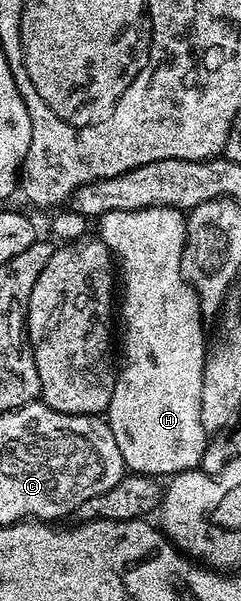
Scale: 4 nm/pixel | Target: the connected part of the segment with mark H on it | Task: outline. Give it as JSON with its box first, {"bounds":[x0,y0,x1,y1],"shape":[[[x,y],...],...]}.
{"bounds":[99,208,207,478],"shape":[[[140,208],[139,210],[115,210],[114,212],[104,213],[99,218],[99,224],[101,224],[101,229],[99,229],[99,235],[101,241],[109,247],[110,252],[113,253],[114,257],[119,261],[119,280],[125,283],[125,293],[120,293],[119,296],[119,320],[125,323],[125,365],[120,365],[117,381],[115,382],[115,390],[111,394],[111,402],[107,409],[107,419],[111,430],[115,434],[115,443],[119,445],[119,454],[123,454],[123,462],[125,463],[126,469],[130,473],[140,474],[143,476],[150,476],[154,478],[172,478],[177,475],[178,472],[191,472],[194,471],[200,465],[201,459],[203,458],[205,445],[207,443],[207,433],[203,422],[201,421],[201,395],[203,394],[203,386],[205,385],[205,377],[207,375],[207,364],[205,368],[205,328],[201,325],[201,319],[203,319],[203,313],[201,310],[201,301],[198,300],[196,292],[189,287],[184,276],[181,275],[181,255],[185,249],[185,227],[187,225],[187,216],[184,211],[180,208]]]}

